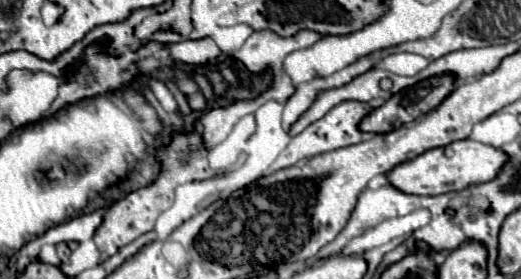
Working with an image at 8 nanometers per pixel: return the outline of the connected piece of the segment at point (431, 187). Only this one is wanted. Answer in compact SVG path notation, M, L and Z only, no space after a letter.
M465 138L451 142L447 146L431 148L409 162L397 164L393 170L387 172L387 182L405 194L437 196L453 190L463 190L469 184L489 182L489 178L495 178L497 170L501 170L503 164L505 164L505 154L501 154L501 150Z

